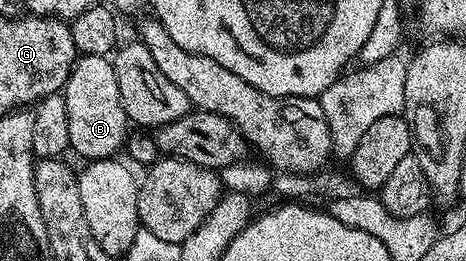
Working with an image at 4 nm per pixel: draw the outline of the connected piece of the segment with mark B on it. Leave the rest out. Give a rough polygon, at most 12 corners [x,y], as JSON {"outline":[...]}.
{"outline":[[78,55],[63,89],[69,147],[107,160],[131,132],[103,56]]}

